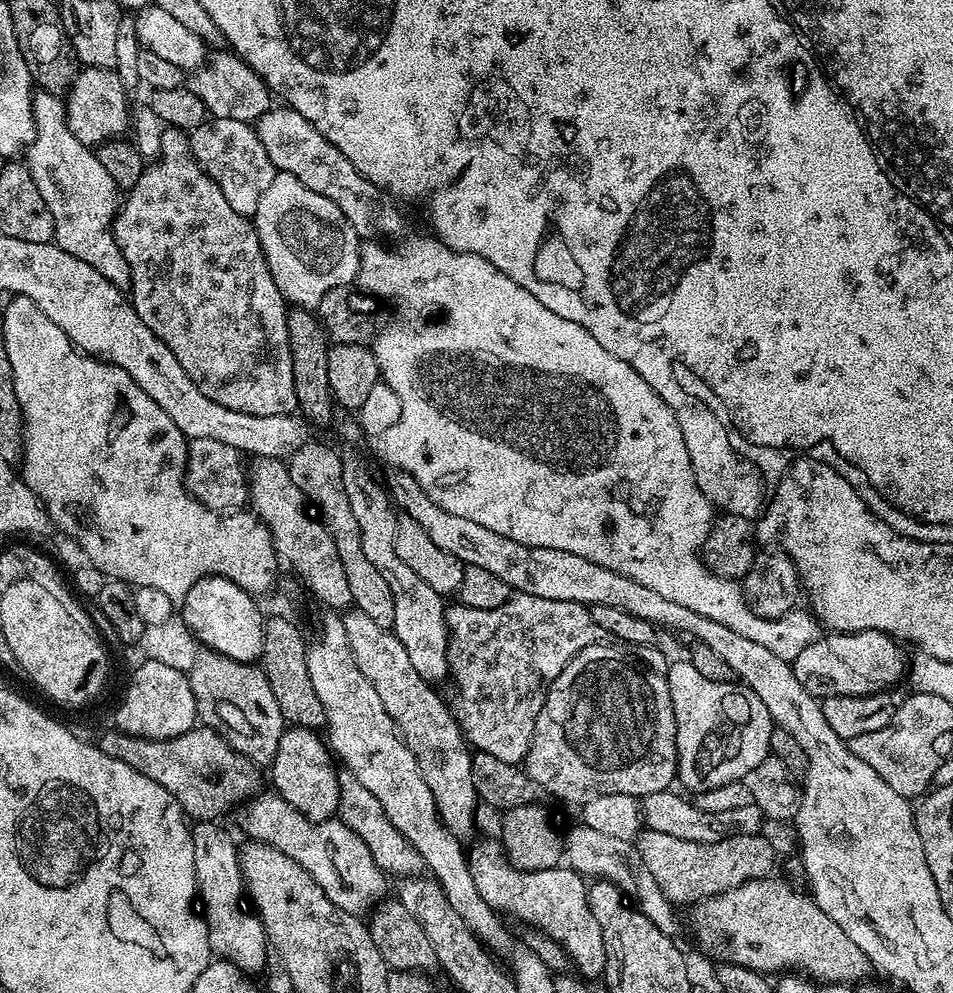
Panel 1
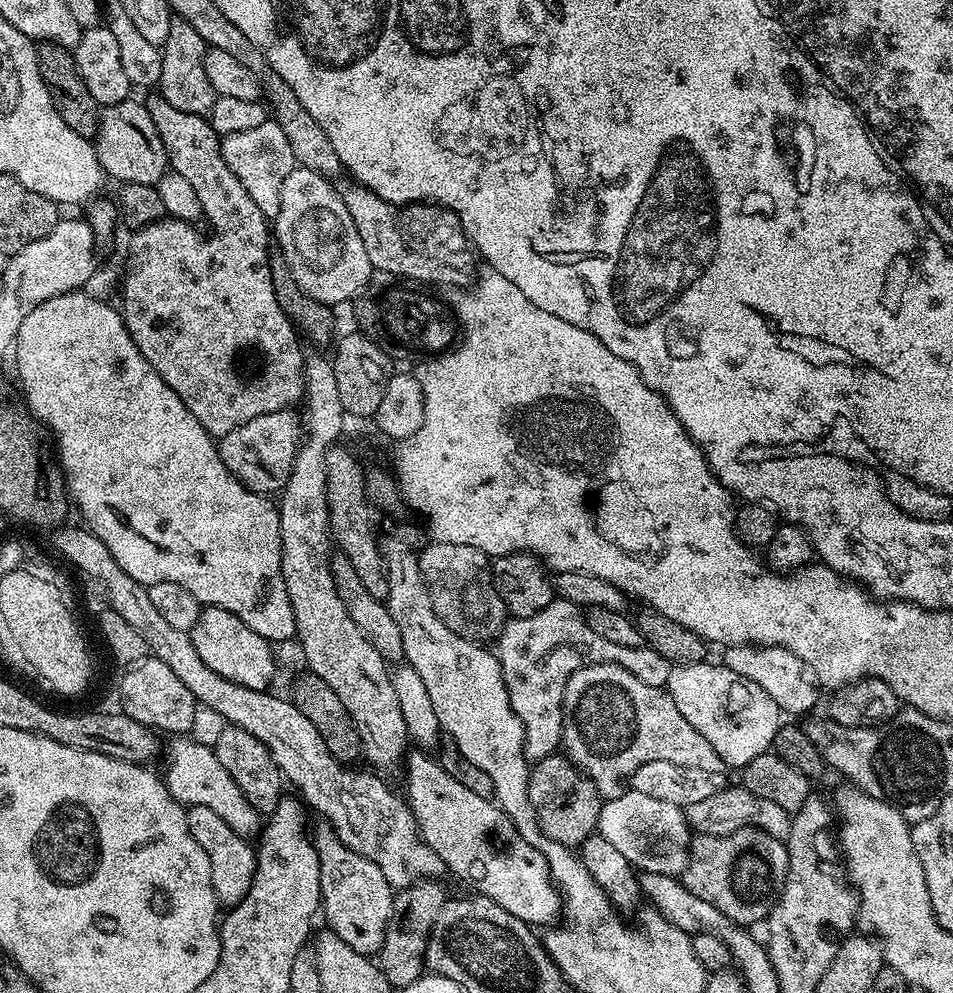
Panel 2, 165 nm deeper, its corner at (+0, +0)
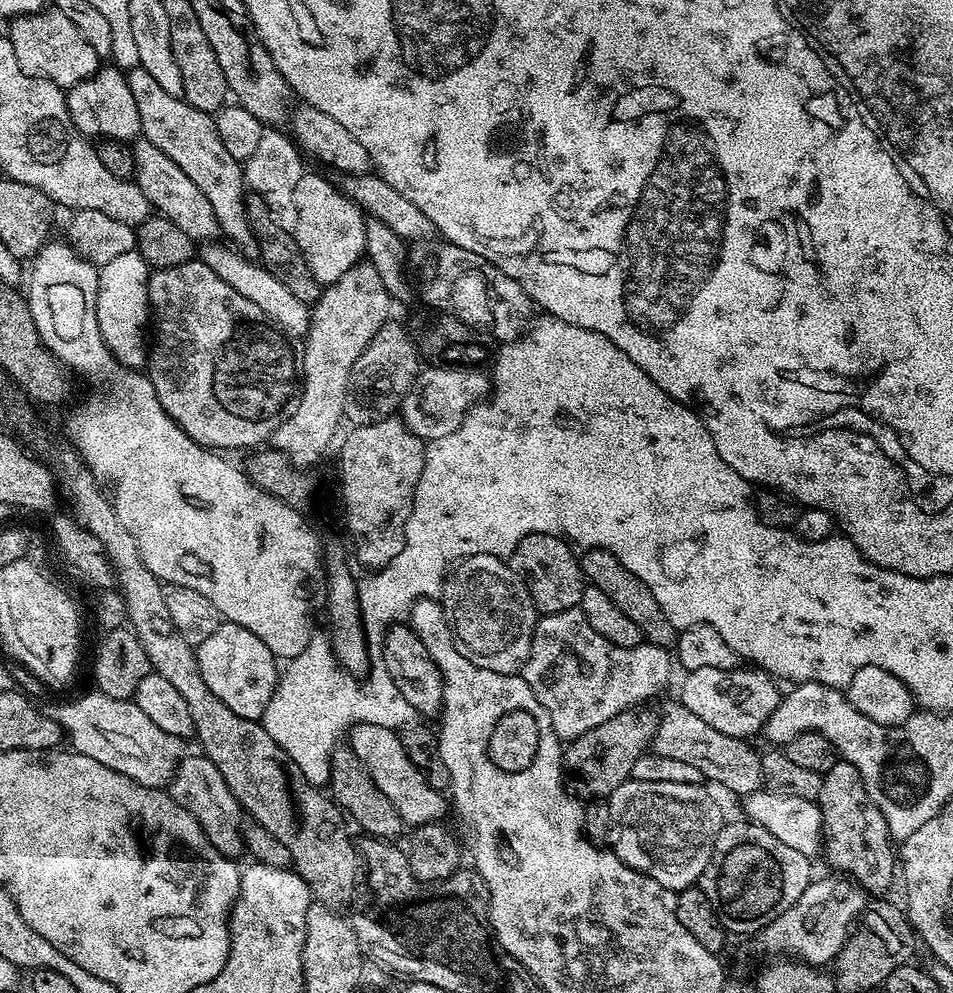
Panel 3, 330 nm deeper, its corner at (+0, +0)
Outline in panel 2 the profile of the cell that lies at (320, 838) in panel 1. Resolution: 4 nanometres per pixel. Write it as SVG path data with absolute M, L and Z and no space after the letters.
M180 734L172 740L162 752L162 760L164 756L164 772L162 771L162 779L164 785L170 790L170 794L175 800L185 806L210 806L210 810L214 810L214 814L218 814L218 818L222 818L222 822L226 822L226 826L230 826L230 830L234 830L234 834L245 838L259 837L262 831L262 814L254 805L246 798L246 794L242 794L242 790L238 786L238 782L234 782L234 778L230 774L230 770L226 770L226 766L222 766L222 762L218 762L215 751L211 747L208 748L204 744L199 744L193 737L188 734Z

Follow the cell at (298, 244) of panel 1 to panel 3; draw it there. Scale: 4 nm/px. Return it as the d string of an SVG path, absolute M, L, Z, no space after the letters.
M312 170L305 171L304 176L298 178L294 202L298 210L298 226L294 235L306 258L306 266L310 266L310 274L314 274L321 286L338 282L338 278L361 263L365 255L364 213L337 185L335 188L326 177L315 176Z

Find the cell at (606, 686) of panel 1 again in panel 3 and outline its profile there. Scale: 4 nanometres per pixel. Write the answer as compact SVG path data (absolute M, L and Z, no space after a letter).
M678 700L668 702L661 711L659 728L652 740L651 751L664 758L677 759L678 762L698 766L709 781L717 780L724 784L728 792L733 792L737 798L749 796L751 792L759 792L764 788L764 774L761 753L751 748L747 739L739 740L733 736L722 734L709 726L698 714Z

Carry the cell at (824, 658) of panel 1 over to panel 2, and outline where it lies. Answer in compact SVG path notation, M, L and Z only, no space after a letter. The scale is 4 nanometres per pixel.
M733 644L725 647L723 652L724 667L734 670L734 674L745 676L758 686L762 686L762 690L766 690L766 694L770 694L770 698L774 698L774 702L785 717L804 716L815 706L818 685L806 671L802 661L790 650L758 644Z

